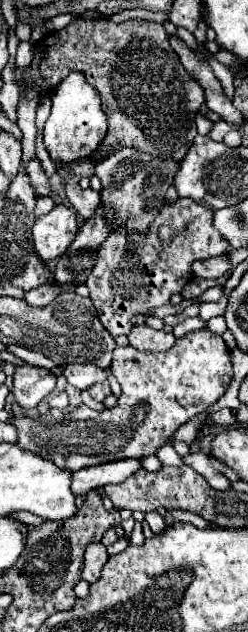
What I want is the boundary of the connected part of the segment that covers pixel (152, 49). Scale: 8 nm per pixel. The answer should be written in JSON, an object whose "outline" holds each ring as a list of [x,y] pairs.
{"outline":[[[76,17],[68,27],[54,31],[34,43],[34,59],[26,71],[16,67],[16,81],[32,83],[40,93],[44,93],[42,83],[50,83],[56,89],[58,81],[66,77],[70,71],[86,73],[90,85],[94,85],[102,99],[102,111],[108,115],[108,135],[100,145],[102,151],[110,147],[138,147],[150,151],[154,157],[174,157],[174,161],[182,161],[188,153],[190,145],[196,137],[196,123],[194,115],[204,105],[204,91],[202,87],[186,73],[178,55],[170,45],[170,35],[164,31],[160,23],[154,21],[140,21],[128,19],[124,23],[114,21],[86,21]]]}

